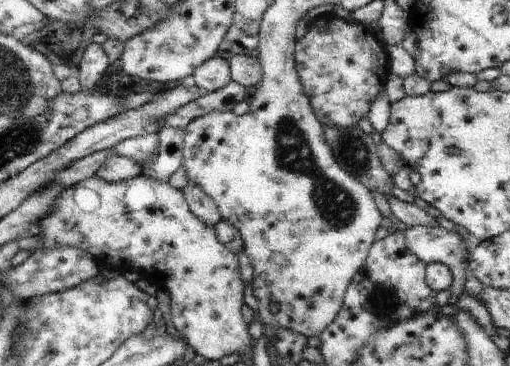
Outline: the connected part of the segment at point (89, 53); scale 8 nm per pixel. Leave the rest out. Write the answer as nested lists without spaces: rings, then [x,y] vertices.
[[[93,41],[85,48],[80,62],[78,79],[83,86],[82,91],[91,92],[100,84],[111,62],[103,45]]]

